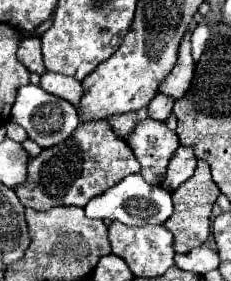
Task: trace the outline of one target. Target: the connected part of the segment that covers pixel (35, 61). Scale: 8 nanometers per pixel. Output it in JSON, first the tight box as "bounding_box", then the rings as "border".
{"bounding_box":[17,36,47,74],"border":[[[29,36],[29,38],[21,40],[21,44],[17,48],[17,58],[31,72],[37,72],[37,74],[47,72],[45,64],[43,64],[43,58],[41,58],[41,40],[35,38],[35,36]]]}

